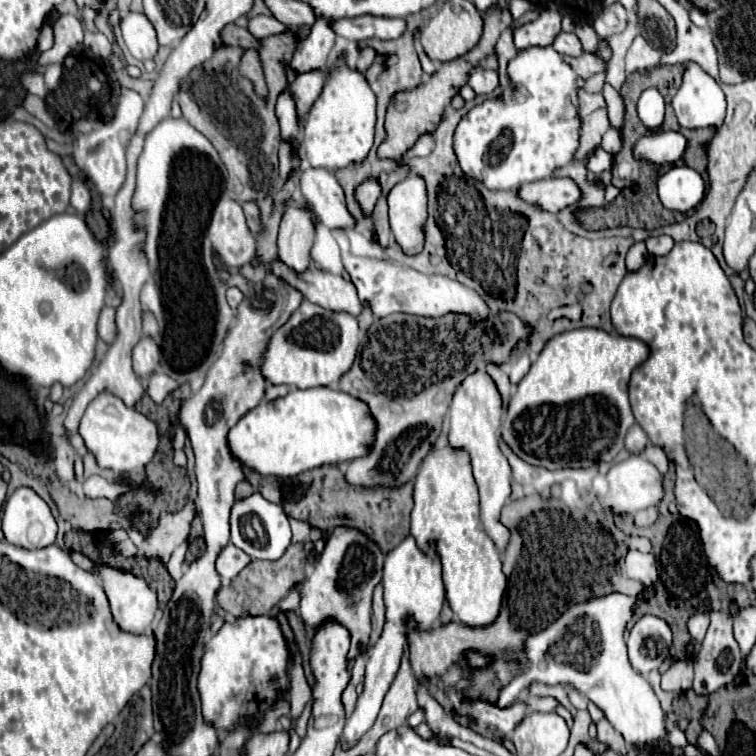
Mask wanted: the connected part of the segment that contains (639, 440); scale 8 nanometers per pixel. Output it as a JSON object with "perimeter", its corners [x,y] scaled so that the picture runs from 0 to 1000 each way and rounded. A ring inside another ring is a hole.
{"perimeter":[[[840,560],[840,562],[832,567],[829,578],[827,578],[827,591],[829,591],[835,599],[848,599],[848,597],[856,591],[856,583],[858,583],[856,573],[851,573],[851,567]]]}

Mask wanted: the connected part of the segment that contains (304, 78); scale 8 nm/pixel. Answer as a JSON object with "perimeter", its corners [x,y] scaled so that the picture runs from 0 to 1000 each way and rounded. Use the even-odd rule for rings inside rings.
{"perimeter":[[[417,94],[417,97],[401,97],[393,99],[390,107],[385,110],[385,120],[390,123],[393,139],[396,139],[396,152],[403,152],[406,144],[417,136],[417,128],[422,128],[422,118],[427,115],[430,97]]]}

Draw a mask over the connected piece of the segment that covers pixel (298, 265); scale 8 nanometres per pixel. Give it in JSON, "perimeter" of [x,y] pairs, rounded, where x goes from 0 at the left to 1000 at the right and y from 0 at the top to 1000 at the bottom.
{"perimeter":[[[385,269],[374,279],[369,303],[369,343],[390,358],[409,353],[409,327],[414,321],[414,284],[406,276],[390,276]]]}

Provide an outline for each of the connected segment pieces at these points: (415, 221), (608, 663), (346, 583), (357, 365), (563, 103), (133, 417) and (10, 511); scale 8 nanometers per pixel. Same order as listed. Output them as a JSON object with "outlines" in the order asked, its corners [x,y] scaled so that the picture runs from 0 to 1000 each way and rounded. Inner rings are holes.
{"outlines":[[[[552,229],[538,231],[512,258],[515,295],[522,321],[538,340],[549,340],[562,324],[565,295],[565,247]]],[[[806,784],[800,790],[784,790],[774,798],[761,798],[724,832],[697,843],[692,851],[692,866],[697,869],[700,877],[697,893],[702,896],[702,901],[713,901],[721,906],[761,909],[769,919],[774,919],[782,930],[787,930],[800,943],[806,956],[824,972],[824,978],[832,985],[853,991],[880,980],[880,962],[877,962],[880,943],[858,901],[851,893],[845,893],[829,872],[827,827],[837,816],[840,795],[843,795],[840,790],[824,784]],[[763,816],[790,821],[787,835],[792,845],[776,845],[776,861],[769,861],[758,869],[745,866],[739,874],[731,874],[726,856],[747,837],[747,829],[758,824]]],[[[448,694],[435,705],[433,721],[417,747],[417,755],[403,766],[398,779],[396,813],[403,821],[406,837],[417,835],[430,816],[443,816],[464,835],[464,872],[470,872],[491,843],[491,787],[507,758],[507,729],[485,710],[485,705]]],[[[520,414],[509,422],[496,425],[493,433],[496,435],[488,438],[488,446],[483,446],[488,448],[488,496],[480,488],[478,470],[472,470],[467,485],[448,504],[451,517],[462,520],[464,525],[480,530],[488,538],[488,546],[499,562],[496,583],[488,594],[488,602],[462,610],[456,634],[467,644],[530,644],[549,631],[560,604],[567,599],[578,578],[586,575],[591,536],[597,533],[599,517],[607,509],[607,504],[612,504],[612,499],[626,493],[631,485],[639,485],[644,478],[665,480],[668,475],[673,475],[679,456],[687,448],[697,448],[700,435],[679,414],[663,414],[660,419],[649,419],[647,425],[634,427],[628,433],[618,425],[618,419],[604,414],[594,414],[591,419],[581,422]]],[[[700,62],[689,65],[671,86],[671,102],[676,107],[676,118],[671,126],[642,131],[628,139],[618,152],[610,155],[602,171],[599,197],[607,213],[612,231],[634,239],[647,253],[668,253],[684,250],[692,242],[724,237],[734,224],[755,216],[766,197],[766,173],[769,173],[769,152],[766,152],[766,128],[761,112],[761,94],[745,75],[729,62]]],[[[134,517],[112,541],[104,557],[104,575],[112,594],[126,604],[134,620],[147,620],[152,626],[179,626],[187,623],[205,602],[208,594],[208,565],[200,554],[176,538],[168,538],[155,522]]],[[[25,644],[12,655],[1,681],[1,692],[7,716],[30,726],[54,726],[75,716],[75,689],[67,679],[67,671],[41,644]]]]}

